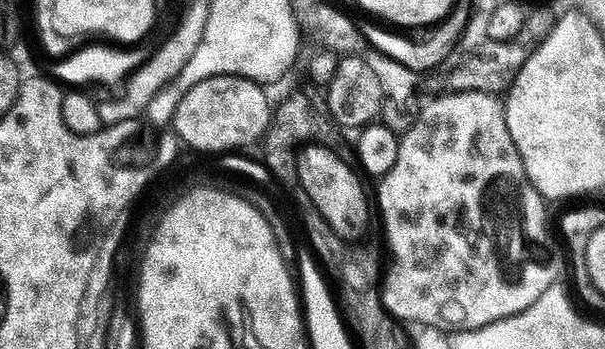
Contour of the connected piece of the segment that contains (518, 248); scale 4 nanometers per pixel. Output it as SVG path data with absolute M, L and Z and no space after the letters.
M449 92L439 93L430 103L423 105L419 109L418 117L415 118L414 123L406 130L405 134L398 139L398 151L396 152L396 164L392 164L392 168L388 168L388 172L383 178L377 179L376 186L378 186L378 202L376 198L376 210L382 213L382 226L386 229L386 246L390 249L390 254L394 257L394 263L390 266L390 271L384 274L384 281L380 286L380 293L382 302L386 305L386 310L393 318L398 319L403 324L411 322L419 322L420 324L432 325L433 328L438 328L445 332L453 332L456 330L475 330L484 324L492 324L496 320L504 320L508 316L512 316L516 312L524 312L524 308L528 308L528 304L532 304L536 300L540 300L540 296L544 296L544 292L549 286L555 285L559 281L558 278L562 274L562 266L564 270L564 250L561 245L550 247L550 226L546 223L546 206L538 189L531 184L526 175L524 164L520 160L520 152L516 152L516 144L512 140L512 132L508 132L508 124L506 123L506 107L503 99L496 94L485 94L484 92L460 92L459 94L452 94Z

